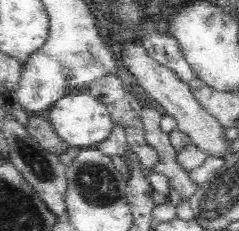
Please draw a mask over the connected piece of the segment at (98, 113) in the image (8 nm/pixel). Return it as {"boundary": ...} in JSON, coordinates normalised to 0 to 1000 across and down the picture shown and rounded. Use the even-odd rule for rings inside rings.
{"boundary":[[[297,394],[264,424],[243,424],[201,468],[192,498],[238,589],[289,636],[314,645],[393,641],[418,615],[439,615],[477,554],[477,528],[456,511],[448,472],[372,398]]]}

